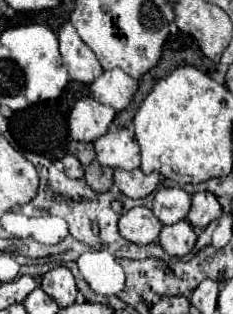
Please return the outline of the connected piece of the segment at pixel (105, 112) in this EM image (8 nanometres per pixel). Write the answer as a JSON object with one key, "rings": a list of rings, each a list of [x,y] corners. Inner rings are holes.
{"rings":[[[83,97],[69,115],[69,135],[75,141],[95,141],[107,133],[113,117],[113,107],[103,105],[93,97]]]}

